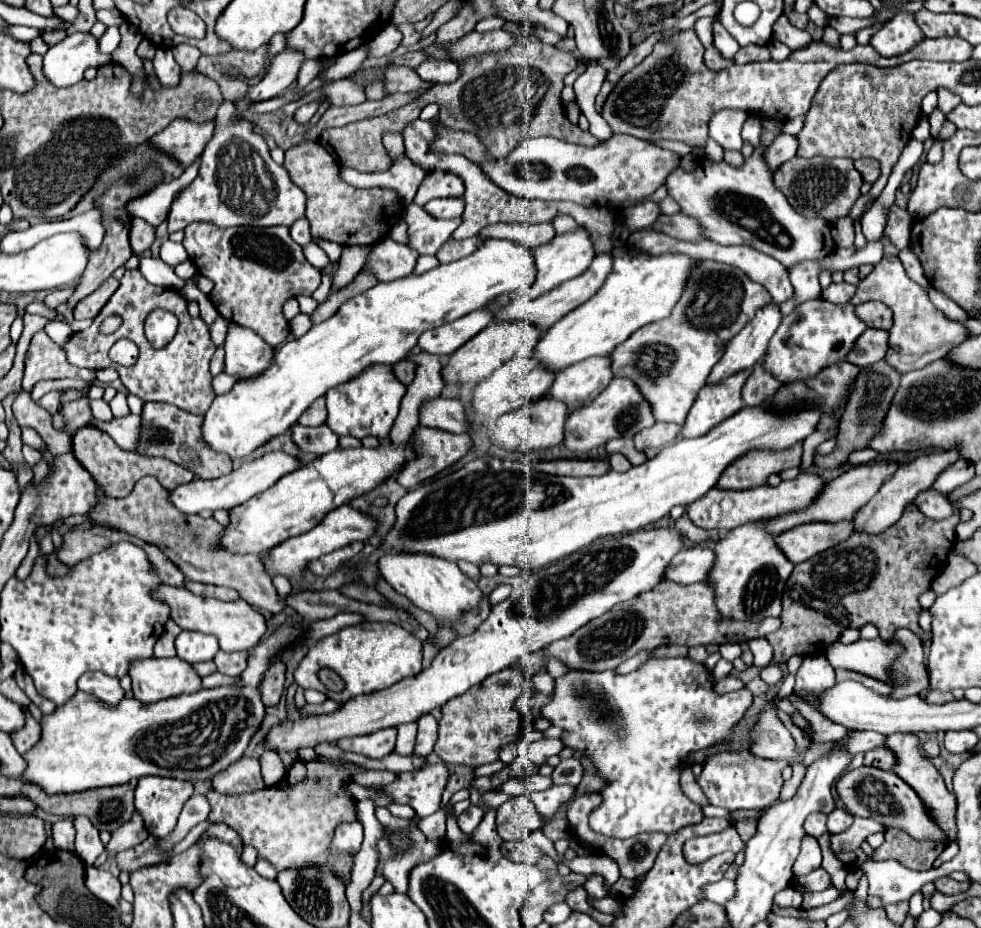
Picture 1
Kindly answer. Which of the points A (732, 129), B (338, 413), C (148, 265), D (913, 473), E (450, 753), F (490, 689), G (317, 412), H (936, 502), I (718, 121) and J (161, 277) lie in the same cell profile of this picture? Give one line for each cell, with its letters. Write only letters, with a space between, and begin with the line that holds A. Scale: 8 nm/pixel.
A I
B
C J
D
E F
G
H

